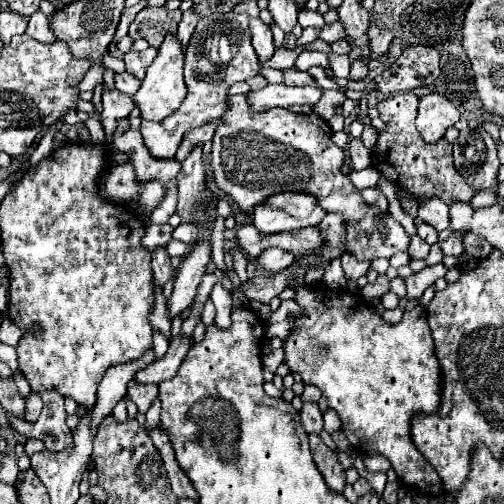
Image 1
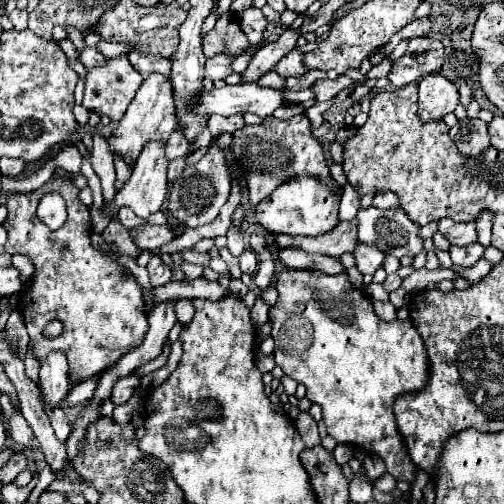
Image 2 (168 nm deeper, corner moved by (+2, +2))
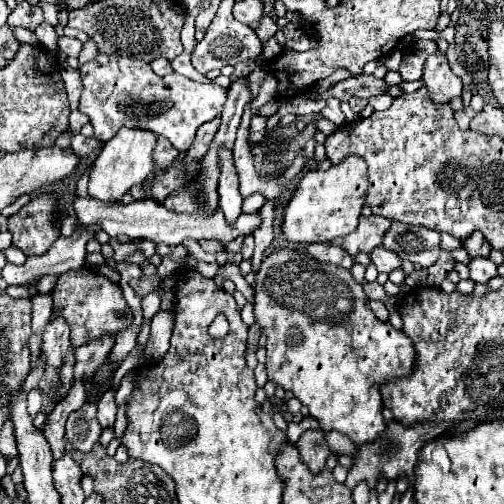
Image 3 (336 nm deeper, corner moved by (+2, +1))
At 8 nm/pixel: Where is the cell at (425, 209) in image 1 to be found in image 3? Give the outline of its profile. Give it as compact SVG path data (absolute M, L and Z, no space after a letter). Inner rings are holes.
M472 234L470 238L464 240L464 248L468 250L470 256L482 256L482 258L488 258L490 256L490 242L486 242L486 238L482 234Z

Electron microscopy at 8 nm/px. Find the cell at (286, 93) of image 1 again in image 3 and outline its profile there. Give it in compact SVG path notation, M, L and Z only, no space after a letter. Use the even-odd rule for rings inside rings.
M98 54L78 70L84 86L78 110L90 118L100 142L108 142L122 126L126 126L166 136L176 150L186 152L194 142L198 126L214 120L226 102L226 88L222 86L194 82L180 74L156 76L146 62L132 58Z

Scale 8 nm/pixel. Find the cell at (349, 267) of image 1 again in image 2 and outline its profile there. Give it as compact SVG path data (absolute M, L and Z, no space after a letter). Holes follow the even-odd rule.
M358 243L354 249L356 267L362 275L372 275L384 261L384 253L378 251L374 245L362 245Z

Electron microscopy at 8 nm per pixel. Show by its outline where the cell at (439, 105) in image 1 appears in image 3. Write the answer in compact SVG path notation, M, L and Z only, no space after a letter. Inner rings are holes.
M442 52L426 58L422 80L434 102L450 102L462 94L462 78L452 72L448 58Z

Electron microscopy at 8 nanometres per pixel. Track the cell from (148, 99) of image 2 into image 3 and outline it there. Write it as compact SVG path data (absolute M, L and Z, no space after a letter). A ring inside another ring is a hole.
M122 128L114 134L114 138L110 138L110 142L104 144L102 152L92 160L92 168L90 168L90 182L88 182L88 194L96 200L104 200L104 202L118 202L122 200L122 196L134 186L134 184L142 184L152 168L152 150L156 144L156 134L148 132L148 130L128 130Z

